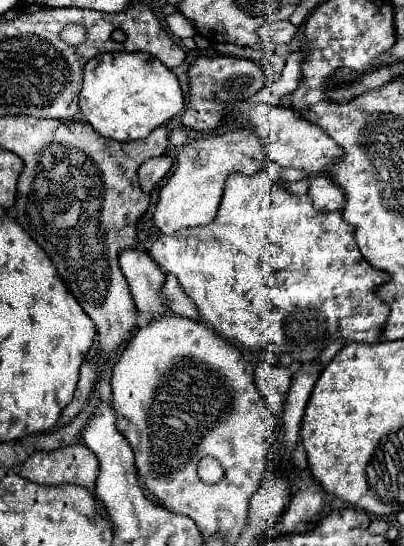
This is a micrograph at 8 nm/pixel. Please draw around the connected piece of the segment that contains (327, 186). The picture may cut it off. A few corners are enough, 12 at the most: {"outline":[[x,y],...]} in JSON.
{"outline":[[314,178],[308,196],[320,210],[342,210],[346,196],[332,178]]}

